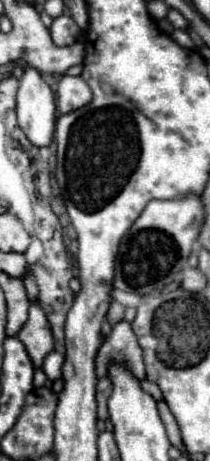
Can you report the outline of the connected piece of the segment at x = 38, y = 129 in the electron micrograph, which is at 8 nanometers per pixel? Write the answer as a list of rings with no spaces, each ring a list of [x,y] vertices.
[[[32,66],[24,68],[20,88],[16,94],[18,126],[36,146],[48,146],[54,134],[56,106],[50,86]]]

